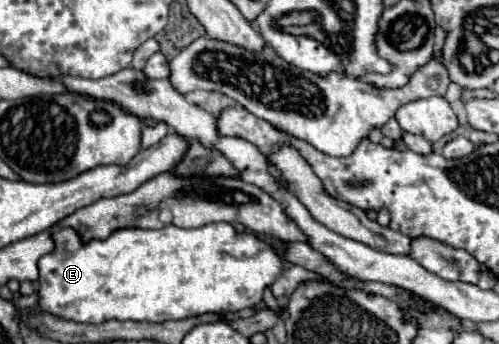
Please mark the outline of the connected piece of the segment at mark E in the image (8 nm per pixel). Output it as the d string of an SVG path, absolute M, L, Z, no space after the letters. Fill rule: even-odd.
M228 222L218 224L206 224L200 228L178 228L178 226L164 226L160 230L142 230L142 228L126 228L116 230L106 240L92 240L90 244L82 244L78 234L72 228L62 228L54 234L56 250L52 254L46 254L40 262L40 306L60 318L74 320L74 322L88 322L88 324L102 324L106 320L136 320L136 322L166 322L166 320L182 320L190 316L200 316L206 312L238 312L242 308L256 308L262 302L264 288L272 286L274 280L284 272L284 258L276 248L272 248L268 242L260 240L256 234L238 232Z

